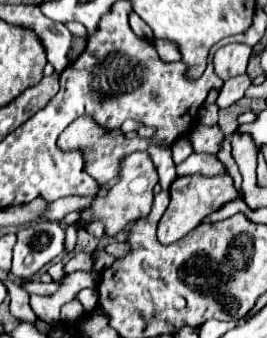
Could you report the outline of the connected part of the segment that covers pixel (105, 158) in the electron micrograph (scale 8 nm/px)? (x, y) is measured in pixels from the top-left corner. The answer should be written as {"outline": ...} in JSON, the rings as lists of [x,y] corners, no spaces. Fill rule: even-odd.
{"outline":[[[82,116],[78,120],[74,120],[60,136],[58,140],[58,146],[68,150],[82,150],[84,152],[84,160],[86,160],[86,172],[98,182],[98,184],[106,184],[110,180],[114,180],[118,176],[118,170],[120,170],[120,158],[134,152],[134,150],[146,150],[146,142],[140,140],[140,138],[134,138],[134,140],[126,140],[124,134],[120,130],[112,130],[112,132],[106,132],[102,130],[98,124],[94,124],[88,116]]]}

